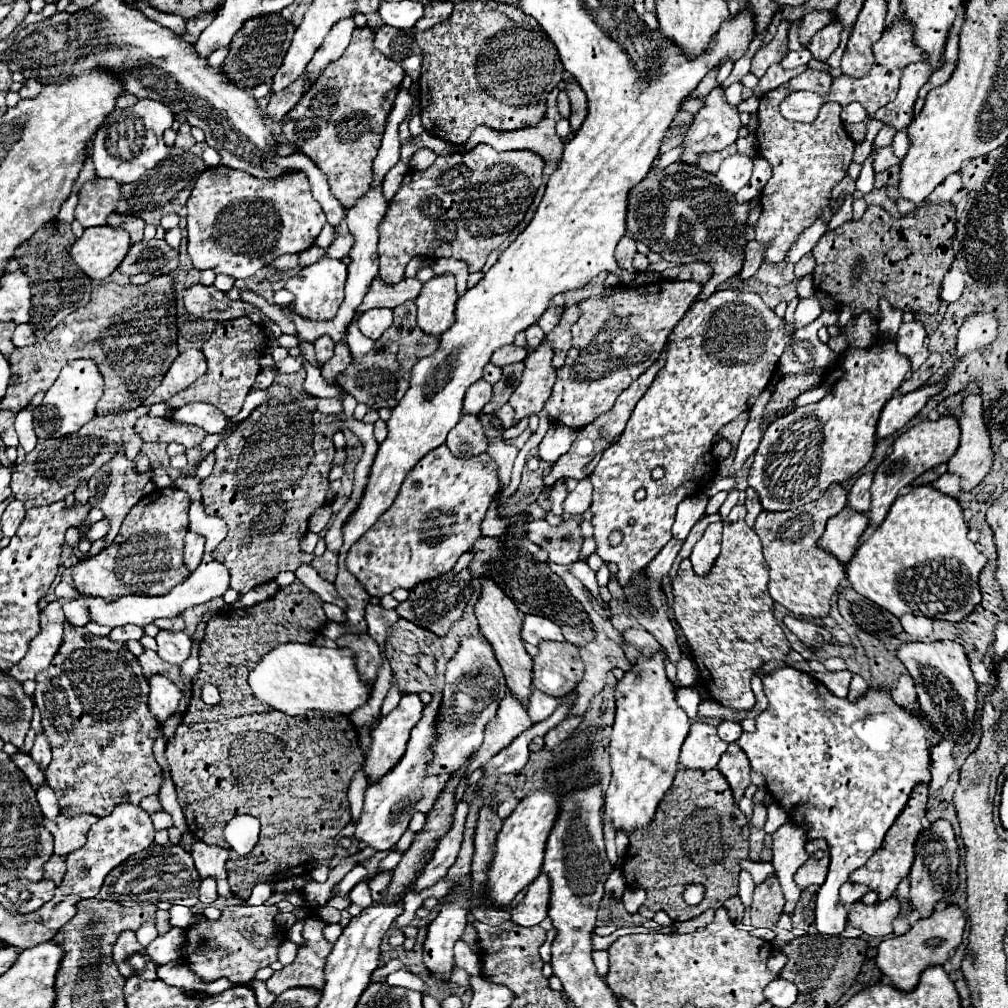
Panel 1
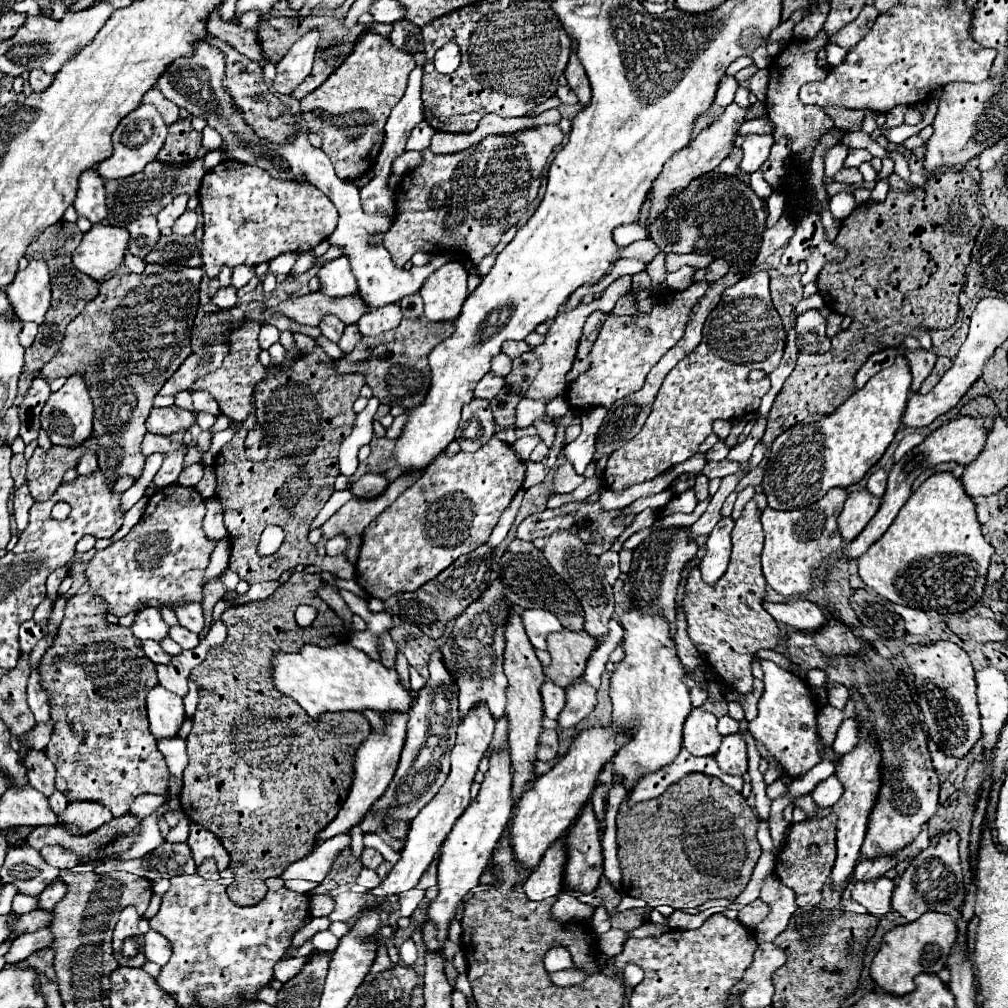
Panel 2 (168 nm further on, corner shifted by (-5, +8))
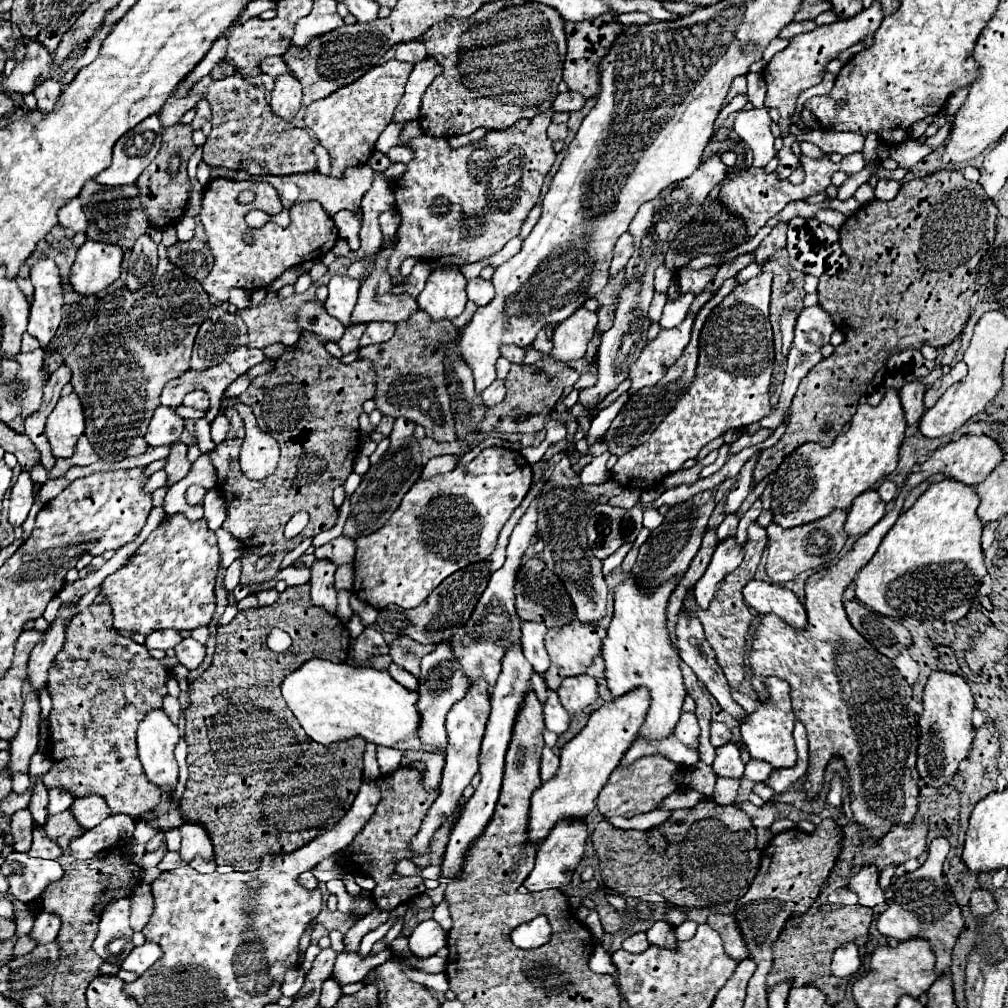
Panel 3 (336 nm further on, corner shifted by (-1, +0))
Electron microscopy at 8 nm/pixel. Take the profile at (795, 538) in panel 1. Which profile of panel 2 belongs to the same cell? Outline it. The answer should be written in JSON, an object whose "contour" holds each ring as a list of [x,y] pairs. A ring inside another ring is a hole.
{"contour":[[[832,488],[818,502],[798,508],[798,510],[772,510],[766,508],[762,512],[762,528],[764,528],[764,550],[762,550],[762,570],[766,582],[782,596],[804,596],[814,590],[812,578],[826,562],[836,554],[842,554],[844,540],[840,540],[838,532],[838,512],[848,498],[846,488]]]}

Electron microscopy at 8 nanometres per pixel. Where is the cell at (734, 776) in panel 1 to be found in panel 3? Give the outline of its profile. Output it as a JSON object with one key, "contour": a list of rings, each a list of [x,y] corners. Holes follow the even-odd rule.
{"contour":[[[736,744],[720,746],[716,748],[716,760],[712,764],[716,776],[728,776],[728,778],[740,778],[744,774],[744,762],[740,760],[740,750]]]}

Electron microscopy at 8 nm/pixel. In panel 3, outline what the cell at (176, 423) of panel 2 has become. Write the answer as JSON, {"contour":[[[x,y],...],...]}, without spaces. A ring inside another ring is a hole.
{"contour":[[[158,406],[154,412],[154,418],[148,426],[148,432],[144,436],[144,440],[150,446],[164,446],[164,444],[172,444],[180,438],[184,430],[184,420],[166,406]]]}

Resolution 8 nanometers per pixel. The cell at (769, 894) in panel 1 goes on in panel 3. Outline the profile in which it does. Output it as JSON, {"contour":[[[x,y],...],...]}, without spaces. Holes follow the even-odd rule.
{"contour":[[[710,912],[708,918],[706,918],[706,924],[710,928],[714,928],[722,940],[724,940],[724,950],[728,952],[728,956],[732,956],[732,960],[740,962],[744,958],[748,958],[748,950],[744,946],[744,940],[742,940],[742,934],[734,922],[732,916],[724,916],[724,914],[716,914],[716,912]]]}

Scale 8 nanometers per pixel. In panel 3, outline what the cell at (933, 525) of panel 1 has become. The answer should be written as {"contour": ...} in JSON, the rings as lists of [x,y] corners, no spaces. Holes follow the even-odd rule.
{"contour":[[[942,480],[930,484],[930,488],[916,500],[916,504],[902,512],[890,532],[884,536],[878,552],[856,576],[856,598],[870,610],[888,618],[916,618],[916,620],[942,620],[958,622],[972,606],[972,600],[986,576],[984,554],[980,548],[982,522],[976,516],[980,496],[972,486],[956,480]]]}

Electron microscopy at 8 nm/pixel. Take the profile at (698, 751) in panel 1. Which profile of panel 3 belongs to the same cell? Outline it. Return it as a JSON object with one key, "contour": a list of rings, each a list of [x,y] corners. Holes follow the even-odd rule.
{"contour":[[[682,712],[676,728],[674,728],[674,736],[690,746],[690,748],[698,748],[698,736],[700,736],[700,726],[698,726],[698,720],[696,720],[696,714],[692,712]]]}

